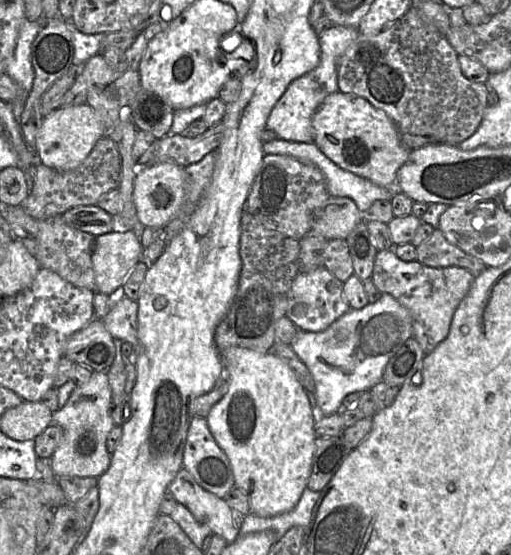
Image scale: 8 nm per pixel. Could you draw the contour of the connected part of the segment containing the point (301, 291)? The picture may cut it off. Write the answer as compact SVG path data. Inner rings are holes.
M319 267L310 272L300 271L289 292L286 316L299 330L320 332L327 329L351 309L344 294L343 284L326 267Z

